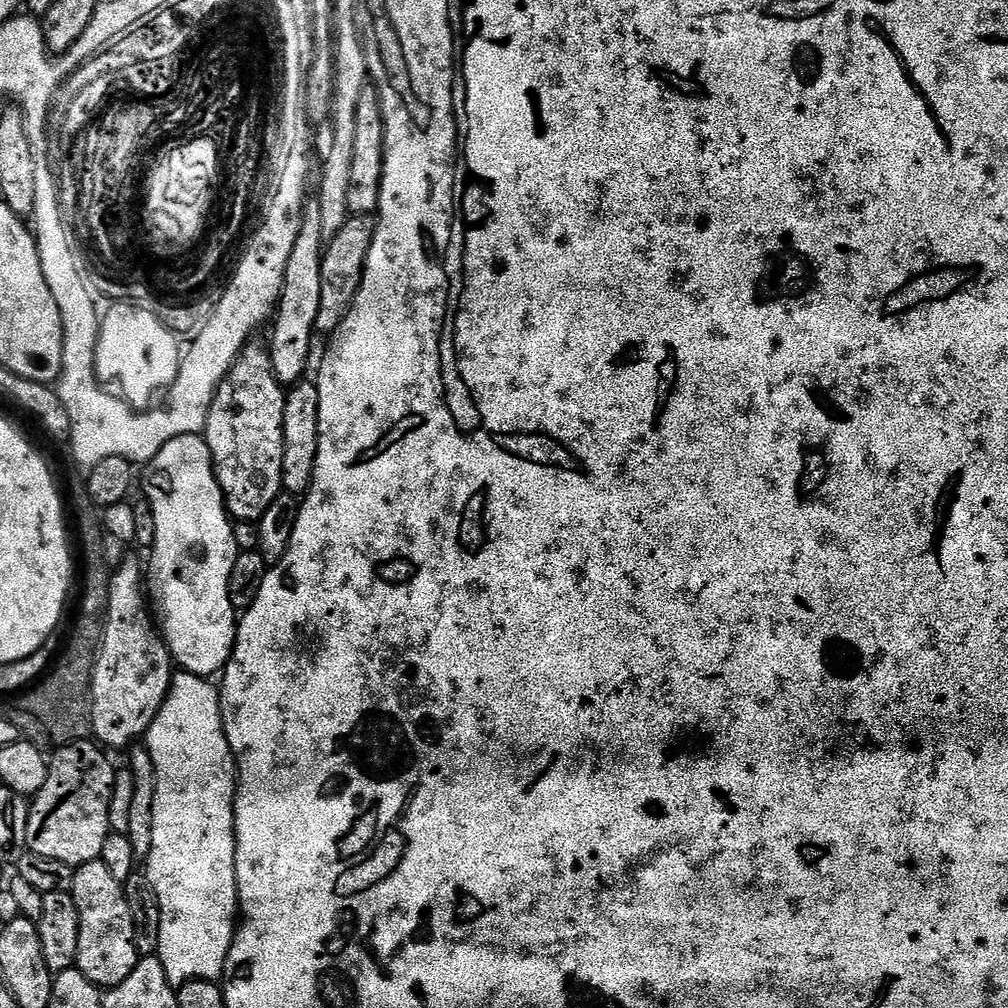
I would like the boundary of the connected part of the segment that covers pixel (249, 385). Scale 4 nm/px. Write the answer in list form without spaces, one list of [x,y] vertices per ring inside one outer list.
[[[250,342],[240,351],[240,357],[232,364],[232,368],[226,374],[226,378],[218,386],[216,397],[212,399],[212,405],[208,411],[208,425],[206,425],[202,433],[204,441],[210,446],[212,465],[216,468],[216,477],[224,495],[224,505],[228,507],[229,517],[236,522],[260,521],[266,514],[266,510],[270,510],[270,504],[274,502],[274,498],[282,495],[282,489],[284,487],[284,483],[282,482],[282,446],[284,445],[284,439],[282,438],[282,410],[284,409],[286,392],[278,377],[272,372],[274,370],[274,362],[272,361],[272,353],[269,345],[267,343],[256,343]]]

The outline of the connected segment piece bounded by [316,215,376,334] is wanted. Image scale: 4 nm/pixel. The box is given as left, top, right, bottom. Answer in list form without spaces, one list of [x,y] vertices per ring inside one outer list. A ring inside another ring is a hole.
[[[349,215],[342,230],[338,230],[338,234],[327,243],[322,257],[322,295],[318,301],[317,333],[331,334],[338,330],[338,326],[342,326],[360,289],[366,258],[370,254],[370,242],[374,242],[375,233],[376,222],[372,216]]]

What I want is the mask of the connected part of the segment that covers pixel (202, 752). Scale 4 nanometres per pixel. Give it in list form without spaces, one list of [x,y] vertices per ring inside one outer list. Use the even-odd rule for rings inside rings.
[[[177,671],[168,696],[148,727],[146,747],[156,771],[154,842],[146,861],[148,885],[160,907],[160,951],[166,978],[173,986],[188,980],[219,981],[238,927],[236,899],[236,760],[224,733],[220,693],[211,679]]]

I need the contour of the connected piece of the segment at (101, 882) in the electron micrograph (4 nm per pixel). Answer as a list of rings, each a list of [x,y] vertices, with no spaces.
[[[100,859],[91,860],[89,864],[81,864],[75,869],[71,894],[78,906],[80,919],[76,967],[99,988],[116,988],[130,978],[136,963],[142,959],[136,951],[134,922],[125,885],[120,884],[110,870],[106,870]]]

